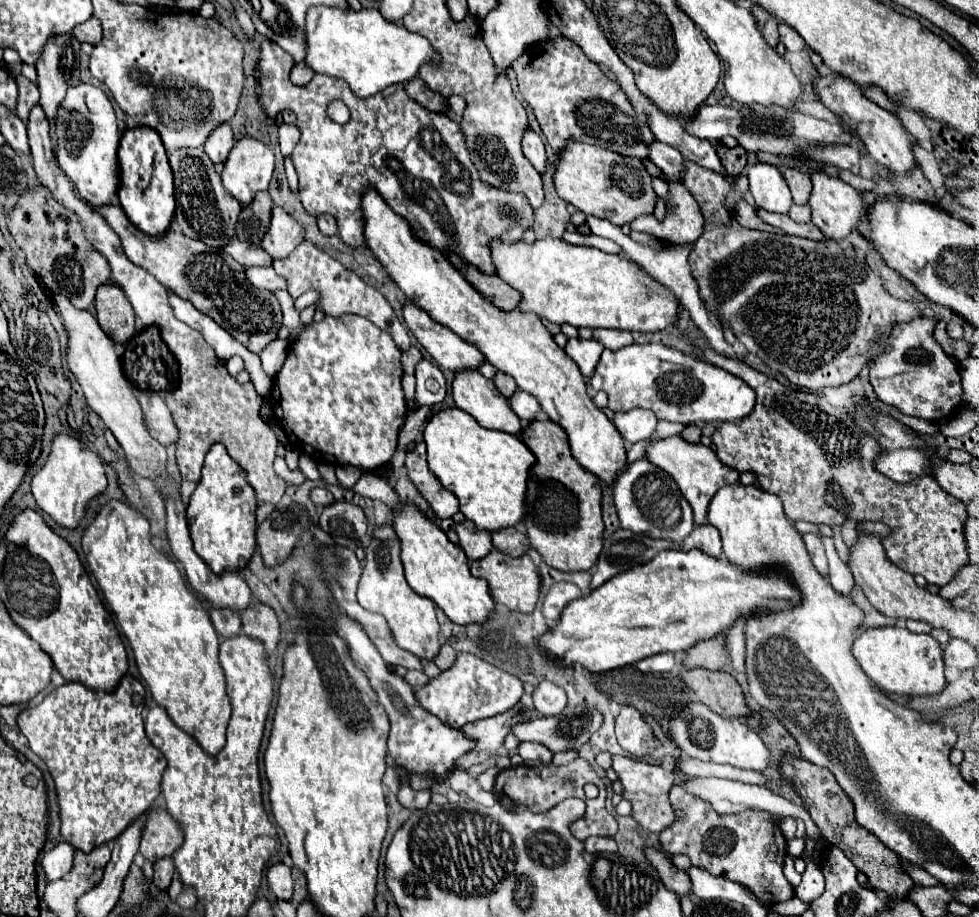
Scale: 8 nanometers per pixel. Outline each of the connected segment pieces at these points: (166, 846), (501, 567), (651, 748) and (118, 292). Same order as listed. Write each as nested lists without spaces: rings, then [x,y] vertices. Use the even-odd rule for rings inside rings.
[[[165,808],[147,810],[139,852],[149,862],[171,856],[183,844],[183,828]]]
[[[493,548],[485,558],[473,560],[469,564],[469,568],[471,568],[473,576],[489,582],[491,596],[497,604],[503,604],[509,610],[517,610],[517,612],[533,612],[535,610],[535,604],[539,600],[541,576],[539,576],[539,568],[535,566],[535,562],[531,560],[529,554],[513,558],[513,556],[509,556],[497,548]]]
[[[621,706],[615,720],[615,734],[619,744],[633,756],[653,760],[661,760],[663,756],[683,758],[683,750],[661,730],[661,726],[633,706]]]
[[[107,282],[99,286],[97,298],[97,320],[107,336],[113,342],[127,342],[135,334],[135,312],[131,304],[127,304],[127,296],[115,282]]]

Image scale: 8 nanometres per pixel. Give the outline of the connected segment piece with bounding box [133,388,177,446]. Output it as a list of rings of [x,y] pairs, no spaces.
[[[133,388],[133,392],[141,404],[147,432],[151,432],[151,436],[159,440],[163,446],[177,442],[177,428],[173,424],[173,418],[165,400],[157,392],[141,392],[137,388]]]

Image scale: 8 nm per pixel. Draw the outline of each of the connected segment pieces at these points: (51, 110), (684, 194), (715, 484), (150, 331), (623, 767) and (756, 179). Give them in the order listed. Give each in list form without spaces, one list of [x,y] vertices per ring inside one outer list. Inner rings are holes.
[[[73,34],[53,38],[43,48],[41,58],[35,64],[35,68],[37,68],[37,86],[41,90],[39,106],[45,110],[47,120],[51,124],[51,142],[57,144],[57,140],[55,140],[55,118],[57,118],[57,112],[59,112],[59,104],[63,102],[63,96],[67,94],[67,88],[71,88],[79,82],[79,42],[77,42],[77,38]]]
[[[673,182],[669,188],[667,202],[671,210],[665,214],[663,220],[657,220],[655,216],[639,216],[631,222],[633,230],[649,232],[673,244],[695,242],[704,230],[704,218],[695,198],[689,194],[689,190],[683,188],[683,184]]]
[[[681,436],[657,438],[657,440],[649,442],[647,450],[645,450],[645,458],[651,460],[651,464],[655,464],[657,468],[661,468],[663,472],[671,474],[677,480],[677,486],[679,486],[681,494],[685,496],[685,500],[693,508],[695,524],[705,524],[707,522],[707,506],[709,506],[711,498],[717,494],[717,490],[739,480],[739,472],[731,466],[725,466],[715,456],[715,452],[711,448],[707,448],[703,444],[685,442]]]
[[[149,326],[145,330],[139,330],[127,344],[123,354],[123,370],[125,376],[141,390],[171,390],[179,382],[179,370],[177,360],[167,348],[167,344],[161,338],[161,332],[157,326]]]
[[[613,756],[613,764],[611,768],[617,772],[619,782],[623,784],[623,798],[631,802],[633,812],[631,816],[637,820],[637,824],[641,828],[645,828],[647,832],[663,832],[665,828],[669,828],[671,824],[675,824],[677,820],[677,812],[671,808],[669,804],[669,788],[675,784],[675,774],[663,770],[661,766],[653,766],[641,760],[633,760],[633,758],[625,758],[625,756]]]
[[[765,162],[755,164],[749,168],[747,178],[749,178],[749,190],[759,208],[765,208],[777,214],[789,212],[793,204],[791,192],[777,166],[771,166]]]

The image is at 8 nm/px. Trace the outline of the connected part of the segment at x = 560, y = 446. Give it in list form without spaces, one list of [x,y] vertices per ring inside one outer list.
[[[533,420],[521,430],[521,440],[535,454],[535,464],[527,478],[525,494],[525,534],[531,548],[557,570],[579,572],[591,570],[603,548],[603,518],[601,518],[601,482],[587,472],[571,456],[567,434],[551,420]]]

